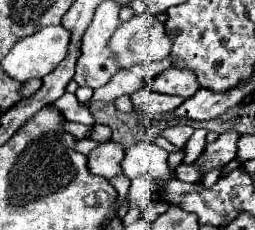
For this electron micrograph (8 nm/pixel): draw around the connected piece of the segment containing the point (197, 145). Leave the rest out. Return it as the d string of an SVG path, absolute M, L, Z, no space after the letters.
M198 127L196 131L194 131L194 135L188 139L188 143L186 143L186 155L184 155L183 162L186 165L192 165L198 157L200 157L200 153L204 151L204 147L206 147L206 129L202 129L202 127Z

